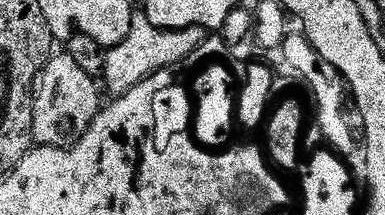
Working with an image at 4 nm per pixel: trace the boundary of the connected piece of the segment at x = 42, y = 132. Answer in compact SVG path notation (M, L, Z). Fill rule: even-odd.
M66 52L53 53L34 87L32 99L32 140L37 147L59 146L67 148L90 128L102 109L100 102L101 87L96 87L97 79L82 72L78 64Z

